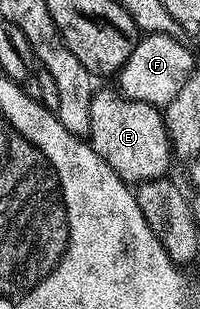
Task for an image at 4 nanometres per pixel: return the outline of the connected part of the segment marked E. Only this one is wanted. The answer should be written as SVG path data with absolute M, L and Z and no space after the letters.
M97 89L96 95L92 97L90 104L90 144L110 168L129 184L149 182L155 178L165 177L169 173L168 165L174 162L172 145L168 143L168 133L164 127L164 115L157 107L139 102L133 98L127 98L119 89L103 90Z

